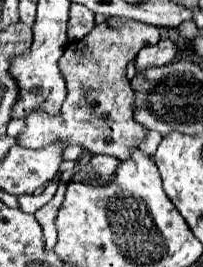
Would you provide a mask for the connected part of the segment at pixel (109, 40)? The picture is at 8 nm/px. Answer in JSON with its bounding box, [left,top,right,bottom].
[18,19,158,159]

